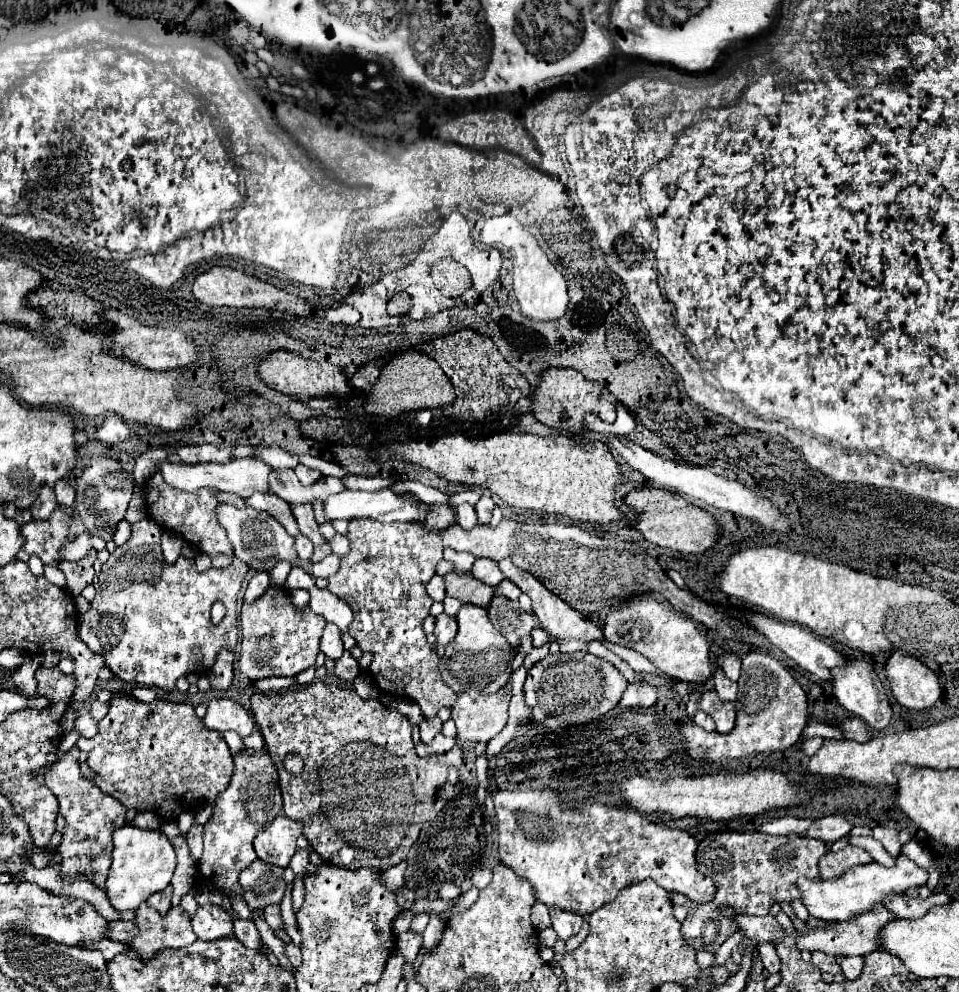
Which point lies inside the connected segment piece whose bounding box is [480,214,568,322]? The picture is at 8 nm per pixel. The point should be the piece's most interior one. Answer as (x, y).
(542, 294)

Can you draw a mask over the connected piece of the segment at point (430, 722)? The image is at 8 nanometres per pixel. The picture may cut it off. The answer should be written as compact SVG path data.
M436 716L436 718L426 718L422 720L420 724L420 732L422 732L422 742L432 742L432 738L442 730L442 720Z

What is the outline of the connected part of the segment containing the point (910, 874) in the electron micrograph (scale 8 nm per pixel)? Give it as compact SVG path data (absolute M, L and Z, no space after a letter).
M904 854L896 856L894 866L882 866L878 862L870 862L864 866L854 866L846 870L836 880L808 880L800 878L798 888L802 890L804 906L808 908L810 916L822 920L846 920L854 918L854 914L862 914L862 910L874 910L876 904L884 904L890 894L904 894L910 888L922 888L928 882L928 872L908 860Z

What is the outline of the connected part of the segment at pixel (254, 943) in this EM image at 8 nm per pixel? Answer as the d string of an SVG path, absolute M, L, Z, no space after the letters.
M242 918L234 920L234 936L242 944L246 944L246 948L254 948L254 950L258 950L264 956L270 954L270 948L262 942L260 932L258 932L258 928L256 928L256 924L252 920L242 920Z

